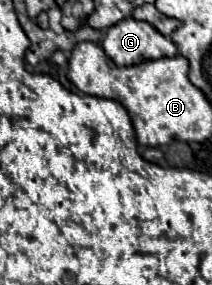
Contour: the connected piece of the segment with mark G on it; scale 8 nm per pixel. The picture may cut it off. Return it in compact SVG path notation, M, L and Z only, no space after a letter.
M134 17L112 25L104 35L102 49L118 67L178 55L176 45L168 37Z

